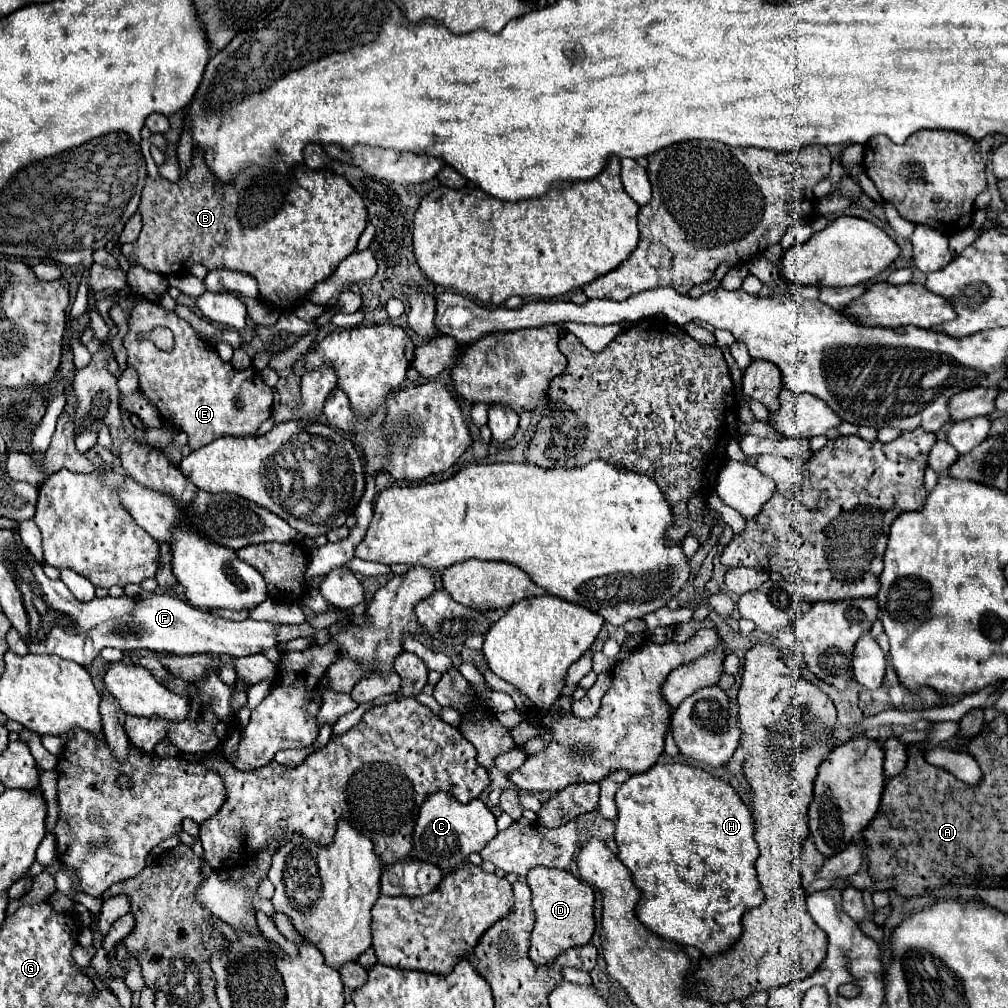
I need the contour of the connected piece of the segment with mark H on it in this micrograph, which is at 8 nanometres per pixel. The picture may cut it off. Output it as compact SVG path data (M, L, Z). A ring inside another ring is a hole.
M656 763L646 773L630 775L630 779L620 785L620 789L616 793L616 803L618 803L618 821L616 821L618 859L630 869L634 885L642 893L642 897L636 905L638 921L642 921L646 929L650 929L654 935L658 935L662 939L674 941L678 945L694 945L694 947L702 949L706 955L718 955L722 951L728 951L742 933L740 919L742 919L744 911L748 911L764 901L764 893L756 879L756 867L754 867L754 863L758 859L758 845L754 841L754 821L752 821L750 809L742 803L738 793L728 783L712 777L704 769L698 769L698 767L692 767L686 763Z

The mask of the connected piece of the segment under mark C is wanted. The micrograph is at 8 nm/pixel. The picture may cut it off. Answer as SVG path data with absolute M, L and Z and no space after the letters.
M436 791L424 801L424 805L420 809L416 829L414 829L412 855L420 861L428 861L428 863L436 865L442 873L448 873L448 871L454 871L456 867L460 867L468 859L470 853L482 851L496 833L498 833L496 817L480 799L474 799L466 805L462 805L450 793Z

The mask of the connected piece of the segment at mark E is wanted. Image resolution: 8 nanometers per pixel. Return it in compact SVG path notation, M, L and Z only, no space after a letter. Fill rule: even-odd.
M142 301L132 307L130 315L130 333L124 337L124 347L128 351L128 365L132 365L140 375L140 391L158 407L166 423L174 425L176 429L188 433L188 445L190 449L200 449L208 443L212 443L218 437L224 435L254 435L258 427L272 415L272 389L262 381L260 371L254 367L248 367L244 371L234 371L230 363L222 361L218 351L202 337L196 335L196 331L180 319L176 313L164 311L160 305ZM154 327L168 327L174 333L174 347L172 351L160 351L150 339L140 339L142 333L152 331Z

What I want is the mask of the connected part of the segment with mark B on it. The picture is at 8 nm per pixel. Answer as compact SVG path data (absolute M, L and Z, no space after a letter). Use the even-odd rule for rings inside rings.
M196 149L192 151L190 169L182 173L178 183L170 183L164 177L148 177L138 211L144 229L136 241L122 245L126 257L134 253L138 265L160 275L184 275L192 263L202 263L206 269L224 267L242 271L258 281L260 297L276 309L294 307L316 283L328 279L340 261L356 249L358 237L368 221L362 197L332 169L312 171L300 163L292 173L284 175L266 167L246 167L232 183L220 183L204 163L204 155Z

